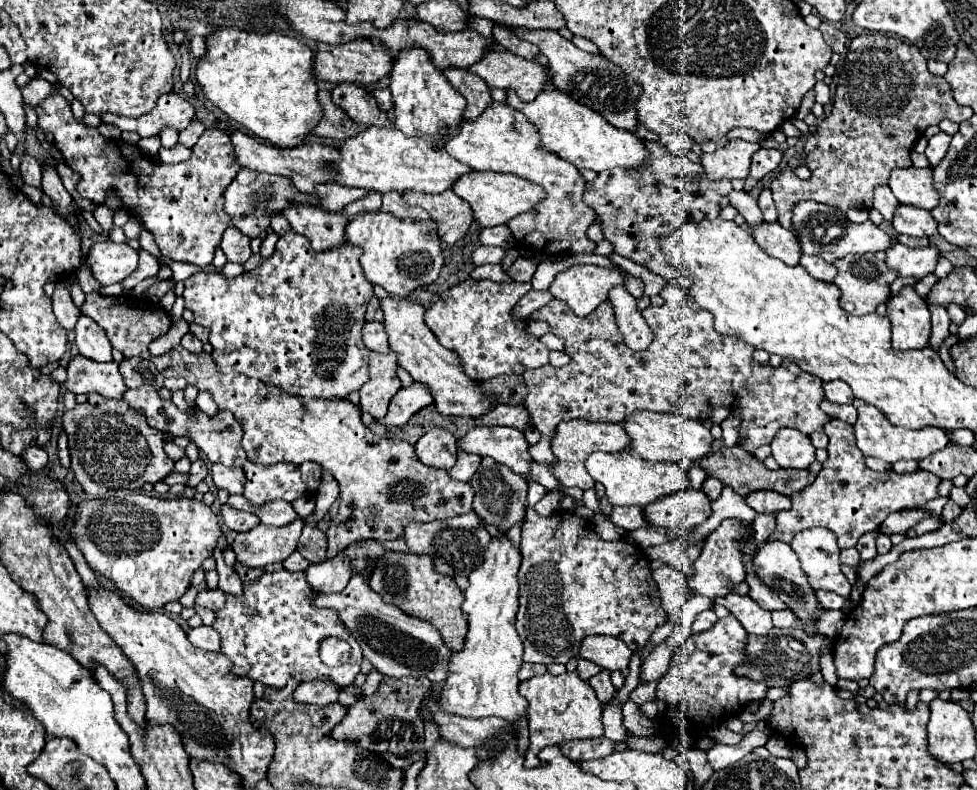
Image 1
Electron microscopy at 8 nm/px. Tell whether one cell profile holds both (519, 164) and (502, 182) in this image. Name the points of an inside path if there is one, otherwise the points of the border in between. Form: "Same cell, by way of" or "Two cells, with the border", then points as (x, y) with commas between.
Two cells, with the border (472, 170), (511, 172), (517, 177), (528, 179), (531, 183), (540, 185), (546, 194)

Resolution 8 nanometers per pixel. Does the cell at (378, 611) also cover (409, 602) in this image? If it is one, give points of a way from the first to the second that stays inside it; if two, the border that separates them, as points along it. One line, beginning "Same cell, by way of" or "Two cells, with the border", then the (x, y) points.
Two cells, with the border (367, 577), (371, 589), (378, 593), (385, 603), (396, 605), (407, 615), (434, 625), (439, 630), (445, 645), (452, 652)

